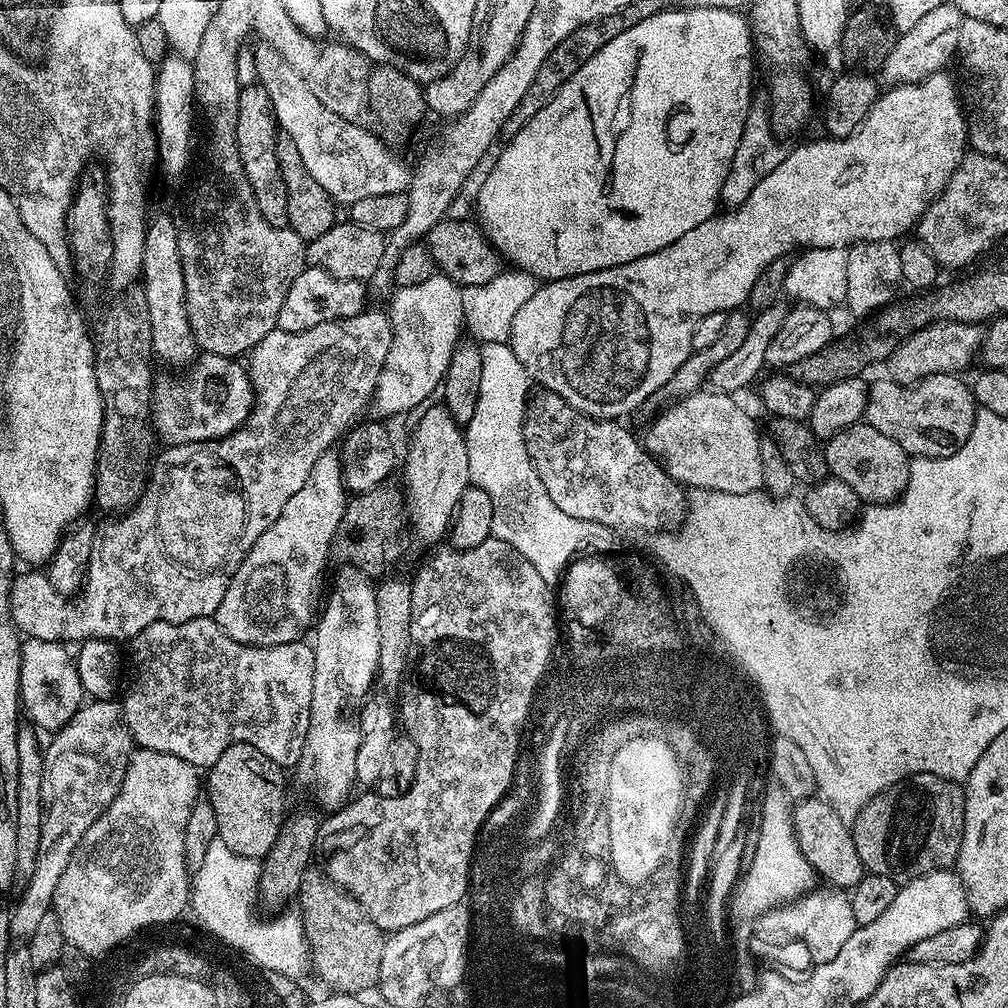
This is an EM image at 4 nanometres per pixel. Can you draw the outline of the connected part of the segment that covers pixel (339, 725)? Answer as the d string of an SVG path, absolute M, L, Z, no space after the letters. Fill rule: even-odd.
M351 566L343 567L337 570L336 577L332 580L332 593L329 594L328 601L325 604L323 601L322 607L318 612L318 619L314 624L316 640L313 639L311 641L312 653L314 654L314 694L310 698L310 730L306 734L306 746L304 747L304 758L302 761L302 768L308 771L308 776L312 779L313 786L316 787L317 798L328 807L328 810L335 810L341 807L349 799L348 791L351 790L352 784L355 785L357 783L354 758L360 745L361 731L358 723L358 713L361 711L360 703L363 702L364 695L368 692L368 687L374 684L378 676L376 671L376 663L378 662L378 602L376 601L376 584L362 570Z

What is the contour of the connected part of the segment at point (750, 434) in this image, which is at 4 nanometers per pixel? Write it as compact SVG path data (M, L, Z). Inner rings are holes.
M701 390L677 399L652 425L648 433L642 436L646 451L659 462L681 486L689 489L705 488L707 492L722 494L750 494L762 488L762 458L760 457L761 433L756 433L756 424L752 416L744 412L740 404L735 404L727 392Z

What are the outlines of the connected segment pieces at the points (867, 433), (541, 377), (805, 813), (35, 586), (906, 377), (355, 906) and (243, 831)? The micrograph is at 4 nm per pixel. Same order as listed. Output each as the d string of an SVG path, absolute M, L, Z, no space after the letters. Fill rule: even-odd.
M858 423L834 434L822 448L824 464L835 479L846 482L865 505L891 504L906 490L910 478L910 457L894 438L886 438L874 426Z
M947 71L935 72L930 74L924 80L920 80L917 84L897 84L895 86L889 87L888 92L881 91L876 97L874 106L866 114L866 118L858 126L856 132L852 132L848 136L842 136L839 138L823 138L824 140L812 140L809 144L800 144L796 149L789 151L783 162L780 166L774 168L770 171L770 174L767 174L766 177L762 178L758 182L758 186L754 187L754 190L751 190L749 198L746 202L742 202L740 206L731 210L721 211L719 214L712 216L706 222L702 222L702 226L698 226L694 230L690 230L686 234L682 234L682 238L678 238L678 242L674 242L670 246L666 246L662 250L658 250L654 254L646 254L642 258L638 258L634 262L626 262L622 266L614 266L613 268L607 268L606 270L598 270L597 272L587 272L586 274L578 274L577 276L571 276L570 278L562 278L561 280L549 280L547 282L541 283L537 287L536 292L529 300L522 305L522 310L518 310L518 314L514 314L514 322L512 323L512 329L508 335L508 343L511 344L514 354L518 354L518 362L522 362L522 366L528 371L529 377L533 381L536 380L540 383L539 387L541 389L553 392L558 394L565 402L571 406L571 408L576 409L577 412L584 412L587 416L594 416L597 418L624 418L627 412L632 412L635 410L639 404L644 404L656 391L661 388L661 390L667 389L670 378L674 378L674 374L678 370L678 366L682 366L682 362L686 362L686 358L693 353L691 336L694 334L695 326L698 321L704 317L706 314L714 314L715 312L724 312L729 313L733 310L740 310L745 307L744 303L749 303L750 297L753 295L754 289L756 287L756 279L759 275L762 274L764 270L775 260L787 257L789 254L788 251L791 248L796 248L795 250L807 250L810 248L834 248L837 250L847 249L849 246L857 243L863 242L866 240L891 240L893 242L899 241L901 238L907 237L908 232L917 227L922 218L922 214L926 209L928 209L934 201L942 194L942 190L950 182L950 178L954 174L954 170L958 170L958 166L963 162L966 153L969 151L970 145L968 142L968 121L966 119L965 113L962 111L961 101L958 99L958 84L951 80L948 77L949 73Z
M809 798L808 808L801 808L799 804L795 806L800 809L800 816L792 812L790 823L806 862L810 862L821 881L829 880L834 887L845 890L855 888L857 882L865 876L866 869L858 858L851 827L845 824L842 818L838 818L832 805L823 798Z
M365 310L345 320L322 322L318 326L310 326L310 330L302 330L301 332L283 332L281 328L276 327L273 332L266 334L266 338L262 338L262 342L253 346L246 360L248 377L252 379L254 403L252 412L246 418L244 425L220 440L203 440L193 444L174 444L165 447L155 457L148 484L144 488L144 494L139 503L132 508L131 512L121 515L117 519L120 520L117 524L103 525L101 523L97 527L94 546L90 550L86 579L75 597L75 599L77 598L76 604L68 604L69 597L65 593L54 590L54 586L48 581L47 575L43 571L24 570L28 571L24 573L21 571L13 579L12 593L10 594L12 621L16 624L16 629L25 637L42 638L46 642L69 642L68 640L83 642L91 638L128 642L154 622L181 624L203 616L215 617L218 606L222 606L222 598L226 594L238 566L242 566L242 562L248 551L254 546L254 542L258 542L261 534L274 522L274 518L278 518L278 514L282 514L282 506L286 506L286 502L290 502L290 497L298 494L298 490L302 490L302 486L306 486L306 478L310 478L310 470L314 470L314 462L318 462L321 454L329 451L333 447L332 443L336 439L337 443L348 429L363 417L360 415L363 414L364 407L367 404L369 407L373 403L378 374L386 362L386 354L390 354L391 341L392 323L388 321L387 311L384 310L380 310L380 312Z
M934 320L930 324L925 324L923 326L917 327L915 329L916 333L914 333L913 336L908 336L905 338L905 340L903 337L903 339L897 343L896 349L888 355L888 359L886 361L886 367L888 367L887 375L891 377L891 379L898 381L899 384L914 384L916 381L925 380L927 376L933 376L934 374L946 374L947 372L953 374L963 373L963 368L966 367L967 364L975 358L975 356L977 359L978 353L984 347L984 330L985 325L983 323L971 324L970 322L958 322L957 320Z
M309 866L301 874L301 886L298 895L304 901L304 912L307 915L308 934L312 936L313 948L316 950L316 963L319 965L321 981L329 984L329 989L340 994L361 993L363 986L369 984L376 974L376 967L382 966L382 950L385 933L362 910L362 906L351 894L335 884L319 867Z
M232 744L222 750L222 758L214 762L206 772L206 797L214 808L217 819L217 837L242 858L260 860L264 858L283 826L284 776L281 768L262 750L254 750L249 744Z

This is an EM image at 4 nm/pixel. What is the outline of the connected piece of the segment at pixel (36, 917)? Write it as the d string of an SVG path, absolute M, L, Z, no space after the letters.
M115 699L95 700L80 705L66 726L47 741L42 770L42 836L38 838L38 858L34 870L27 873L28 885L8 917L8 934L12 938L27 938L34 934L39 920L52 911L54 890L74 850L82 842L86 830L98 822L110 802L118 794L126 778L126 766L134 751L134 741L124 722L123 707Z

